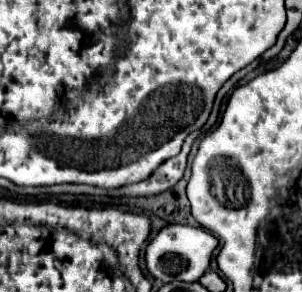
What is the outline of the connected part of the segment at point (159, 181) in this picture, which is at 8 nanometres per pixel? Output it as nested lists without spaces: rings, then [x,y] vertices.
[[[196,131],[192,133],[186,141],[184,141],[184,147],[180,151],[178,157],[172,157],[168,159],[166,163],[160,165],[160,169],[156,169],[156,173],[152,173],[152,177],[148,177],[146,181],[140,181],[136,185],[126,185],[124,189],[104,189],[107,192],[103,196],[111,197],[148,197],[148,195],[158,195],[158,193],[164,193],[168,189],[172,189],[184,175],[184,169],[186,169],[186,157],[190,153],[190,147],[192,147],[192,141],[200,135],[202,131]]]

